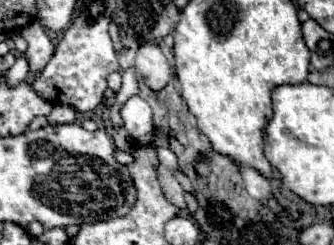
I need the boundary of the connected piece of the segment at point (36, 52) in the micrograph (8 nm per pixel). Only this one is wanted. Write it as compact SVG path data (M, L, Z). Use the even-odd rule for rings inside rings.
M32 22L22 30L22 38L28 42L28 50L24 52L24 56L28 58L30 70L32 72L40 72L40 68L44 68L54 52L54 42L48 38L46 30L38 24Z

